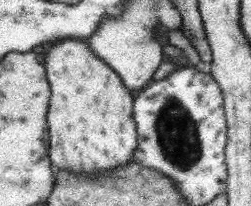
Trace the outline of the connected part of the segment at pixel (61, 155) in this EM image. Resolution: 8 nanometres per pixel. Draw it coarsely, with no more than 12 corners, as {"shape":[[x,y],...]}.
{"shape":[[86,40],[43,56],[53,166],[130,163],[134,99]]}

